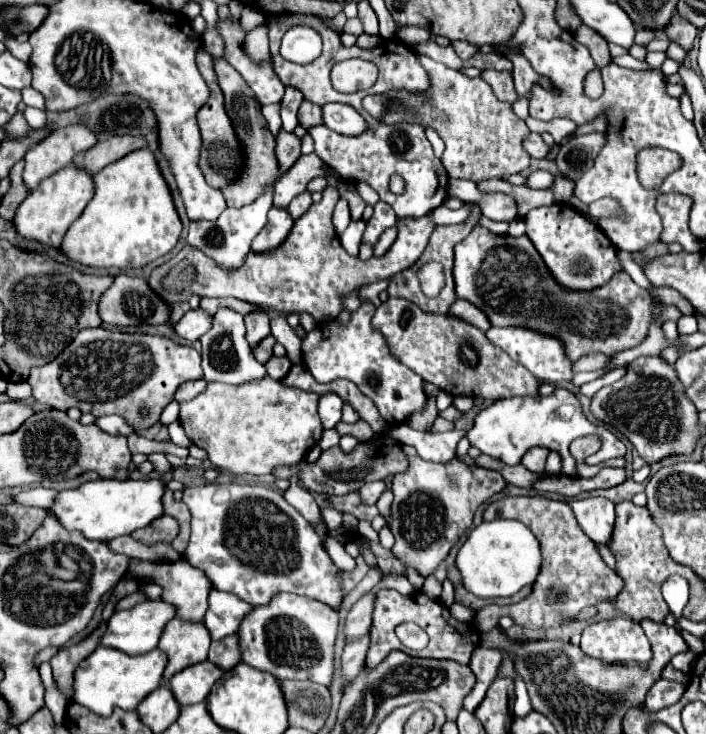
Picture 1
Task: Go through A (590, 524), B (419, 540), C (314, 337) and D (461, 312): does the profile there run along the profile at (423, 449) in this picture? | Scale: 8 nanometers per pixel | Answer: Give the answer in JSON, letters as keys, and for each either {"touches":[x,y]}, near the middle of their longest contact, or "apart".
{"A":"apart","B":{"touches":[425,459]},"C":{"touches":[397,424]},"D":"apart"}

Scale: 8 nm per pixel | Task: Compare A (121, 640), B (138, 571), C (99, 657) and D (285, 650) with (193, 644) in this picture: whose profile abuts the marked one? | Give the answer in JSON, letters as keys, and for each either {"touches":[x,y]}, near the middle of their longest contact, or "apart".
{"A":{"touches":[162,630]},"B":{"touches":[186,620]},"C":{"touches":[165,663]},"D":"apart"}

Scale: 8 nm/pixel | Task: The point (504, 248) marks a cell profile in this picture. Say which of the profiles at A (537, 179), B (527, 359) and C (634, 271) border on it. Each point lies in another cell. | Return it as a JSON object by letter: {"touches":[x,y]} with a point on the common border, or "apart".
{"A":"apart","B":{"touches":[538,333]},"C":{"touches":[633,279]}}

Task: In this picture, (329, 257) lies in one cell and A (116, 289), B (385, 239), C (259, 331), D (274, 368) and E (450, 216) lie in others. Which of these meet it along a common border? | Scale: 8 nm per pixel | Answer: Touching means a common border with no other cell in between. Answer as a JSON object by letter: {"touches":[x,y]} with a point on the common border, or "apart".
{"A":{"touches":[158,295]},"B":{"touches":[390,246]},"C":{"touches":[267,318]},"D":{"touches":[290,358]},"E":{"touches":[432,220]}}

